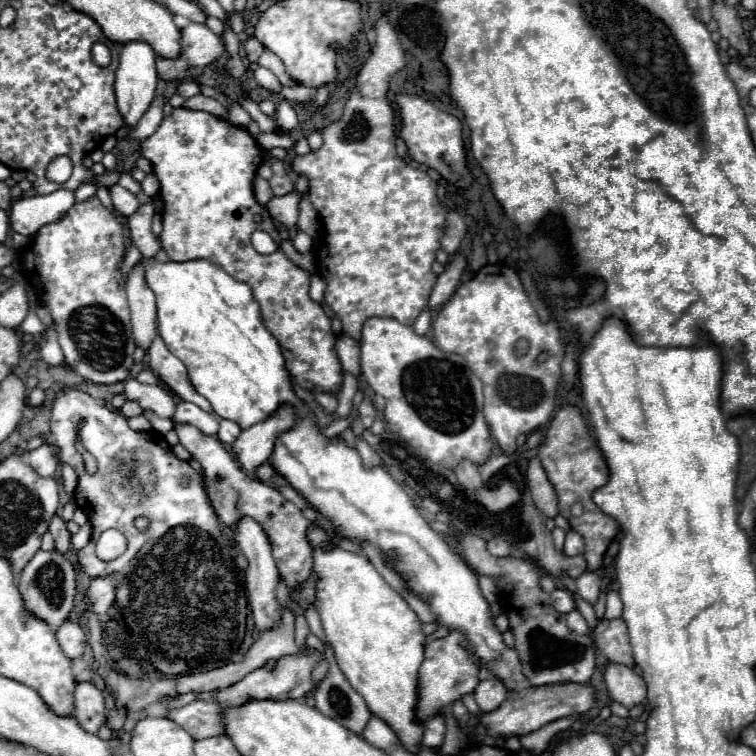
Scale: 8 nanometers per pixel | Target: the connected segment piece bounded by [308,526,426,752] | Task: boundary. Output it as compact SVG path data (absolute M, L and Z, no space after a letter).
M312 526L308 530L308 542L314 556L318 614L342 674L346 674L346 680L362 694L370 712L394 728L406 750L416 752L422 740L422 724L414 720L418 668L424 660L426 640L422 622L364 554L332 546L330 532L322 526Z

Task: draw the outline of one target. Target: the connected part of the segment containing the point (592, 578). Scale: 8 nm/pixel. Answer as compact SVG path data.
M584 572L582 576L576 578L576 586L578 586L578 594L590 602L596 604L598 596L600 596L600 576L596 572Z

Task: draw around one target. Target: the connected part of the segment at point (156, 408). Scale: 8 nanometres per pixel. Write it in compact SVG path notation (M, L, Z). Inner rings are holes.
M128 378L124 382L122 392L128 400L138 402L142 410L150 410L160 418L172 418L174 416L174 408L176 408L174 398L162 386L148 386L148 384L140 384L134 378Z

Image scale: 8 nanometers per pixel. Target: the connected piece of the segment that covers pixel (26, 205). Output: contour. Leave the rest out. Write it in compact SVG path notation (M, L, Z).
M64 188L46 196L18 198L10 206L10 228L22 236L32 236L44 224L58 220L72 206L74 206L74 192Z

